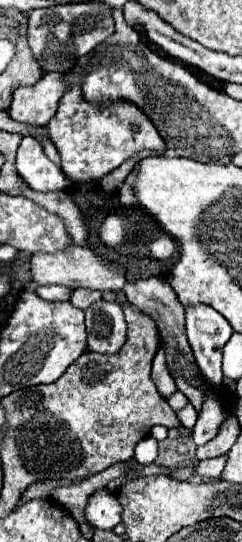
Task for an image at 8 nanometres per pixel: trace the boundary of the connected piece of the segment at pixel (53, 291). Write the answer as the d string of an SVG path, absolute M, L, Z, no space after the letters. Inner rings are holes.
M45 285L45 287L39 287L35 293L47 301L67 301L73 289L63 287L63 285Z

